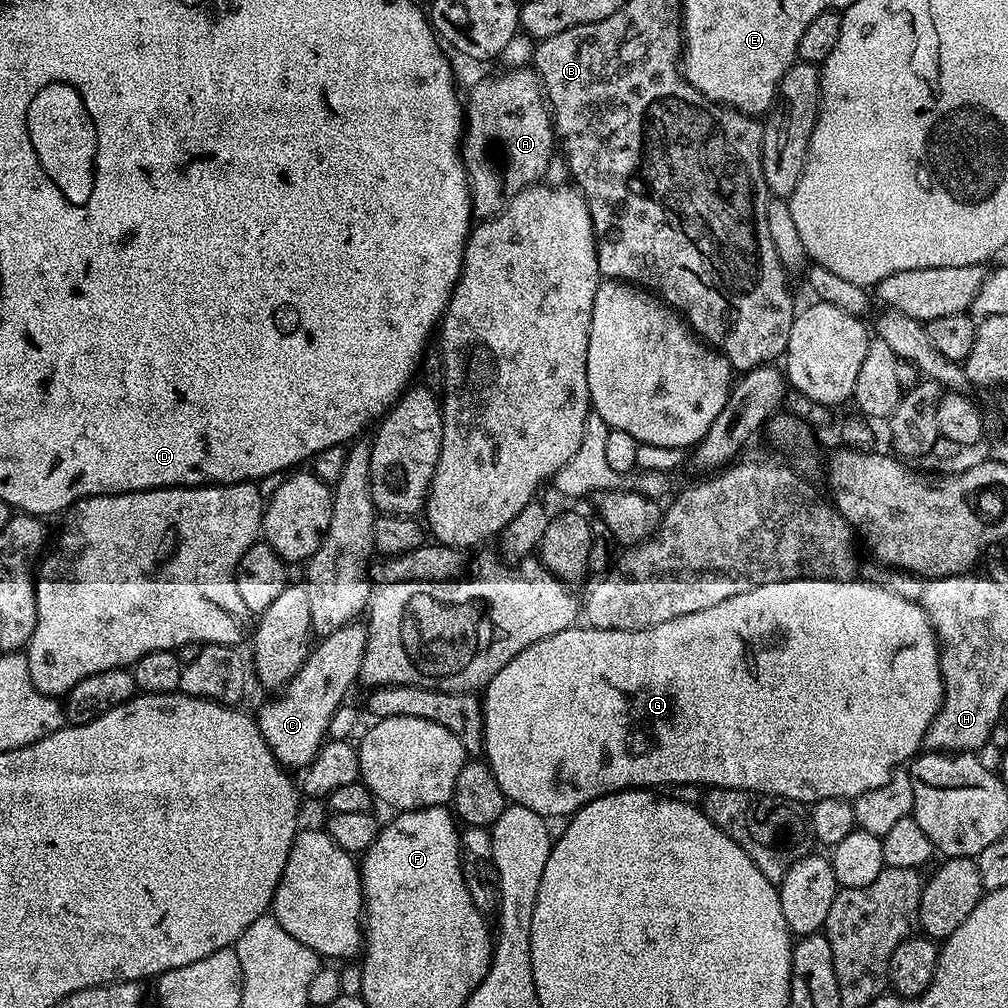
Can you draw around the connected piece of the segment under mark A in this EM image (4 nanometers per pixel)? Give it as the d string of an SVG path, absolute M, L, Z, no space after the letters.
M531 67L501 71L501 76L480 80L466 96L466 127L462 137L464 168L468 172L468 193L472 199L472 215L480 220L497 216L524 188L531 188L543 177L554 155L554 129L548 101L540 86L540 78Z

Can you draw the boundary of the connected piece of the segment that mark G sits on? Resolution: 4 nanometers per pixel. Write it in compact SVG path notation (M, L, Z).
M859 578L854 580L787 580L786 582L766 582L766 586L758 586L758 590L746 590L746 594L734 594L726 598L726 602L718 602L718 606L710 606L706 610L694 610L694 614L682 614L682 618L670 618L670 622L658 622L658 626L650 626L646 630L602 630L587 626L573 626L558 634L550 634L550 638L542 638L542 642L534 642L522 650L494 678L482 692L484 705L484 751L483 759L488 768L498 778L498 786L502 786L505 797L513 804L526 806L526 810L534 810L534 814L545 818L552 816L571 817L584 804L594 802L611 792L621 792L627 788L646 788L656 790L659 784L699 784L708 788L733 788L747 792L763 792L765 796L781 796L787 800L811 806L819 800L838 798L839 800L855 801L856 797L870 790L878 790L878 786L886 786L890 778L909 763L921 751L926 730L938 714L944 701L944 679L940 669L940 646L936 632L932 628L926 610L919 602L902 598L902 594L894 594L894 590L886 590L886 586L874 586Z

